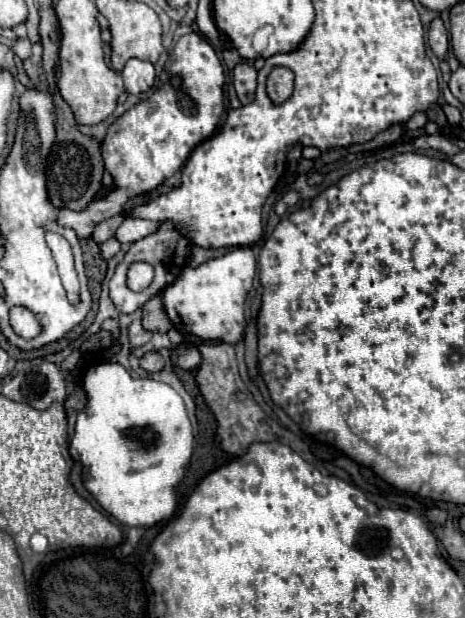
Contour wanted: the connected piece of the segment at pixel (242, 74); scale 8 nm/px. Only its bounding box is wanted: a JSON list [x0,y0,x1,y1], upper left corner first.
[235,64,257,104]

